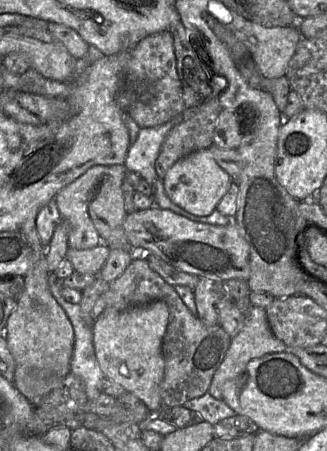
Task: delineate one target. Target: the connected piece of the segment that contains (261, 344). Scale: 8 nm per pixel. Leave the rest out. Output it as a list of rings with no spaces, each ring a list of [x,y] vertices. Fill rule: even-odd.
[[[251,306],[244,316],[244,325],[241,330],[231,338],[230,347],[225,354],[224,360],[216,370],[207,391],[207,393],[218,400],[222,400],[225,384],[241,374],[251,360],[261,358],[268,354],[286,352],[285,344],[275,337],[270,328],[266,310],[257,306]]]

